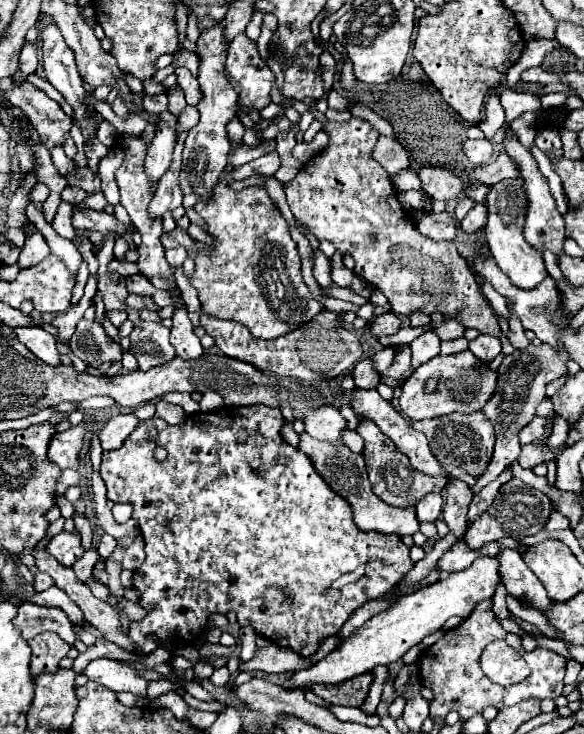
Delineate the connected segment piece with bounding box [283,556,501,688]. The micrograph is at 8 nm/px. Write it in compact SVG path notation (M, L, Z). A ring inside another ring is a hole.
M479 556L469 568L461 572L451 572L445 580L429 584L417 592L411 592L399 598L393 608L373 616L363 628L359 628L353 636L343 640L333 652L329 652L323 660L313 664L307 670L297 670L291 680L283 684L283 688L303 688L305 684L311 688L313 684L339 684L353 676L371 672L377 664L391 664L399 660L409 648L419 644L427 634L443 628L443 624L451 616L467 618L477 602L483 598L491 598L501 584L499 576L499 558L497 556Z

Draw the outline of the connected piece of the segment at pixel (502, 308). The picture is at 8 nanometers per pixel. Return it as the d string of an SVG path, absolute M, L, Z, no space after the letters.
M477 278L477 282L479 282L481 292L485 294L485 298L491 302L493 310L495 310L497 314L501 314L505 320L509 320L509 310L507 310L507 302L505 302L505 298L503 298L499 292L493 292L493 288L491 288L487 282L483 282L481 278Z

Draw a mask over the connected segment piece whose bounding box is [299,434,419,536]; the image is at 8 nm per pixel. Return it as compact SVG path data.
M301 434L301 442L299 442L299 450L305 452L317 472L323 476L323 480L339 494L343 496L351 508L353 508L353 518L355 524L359 528L373 530L373 532L383 532L383 534L397 534L397 536L405 536L405 534L415 534L419 530L419 520L415 520L415 508L395 508L395 506L387 506L383 504L383 500L379 500L373 492L371 492L371 482L367 478L367 470L365 470L365 462L363 456L353 454L345 444L339 442L323 442L323 440L315 440L307 434Z

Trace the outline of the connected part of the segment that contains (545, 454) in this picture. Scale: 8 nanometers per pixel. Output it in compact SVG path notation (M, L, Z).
M525 444L521 448L521 456L519 456L519 464L523 468L535 468L539 462L547 462L547 460L553 460L553 452L545 446L545 448L539 448L539 446L533 446L533 444Z

